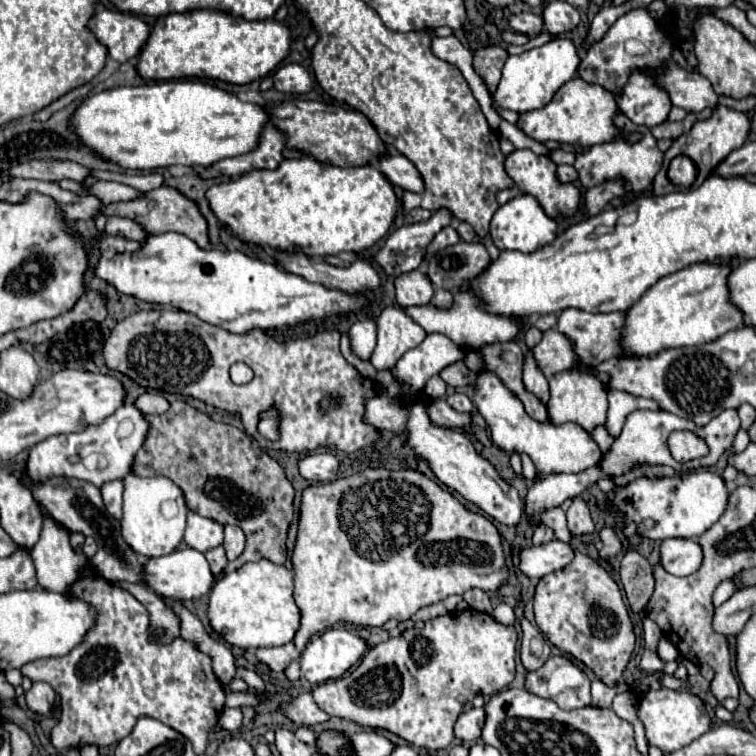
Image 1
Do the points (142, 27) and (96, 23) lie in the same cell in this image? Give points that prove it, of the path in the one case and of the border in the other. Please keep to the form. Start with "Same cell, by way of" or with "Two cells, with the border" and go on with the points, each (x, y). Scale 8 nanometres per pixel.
Same cell, by way of (137, 24)

